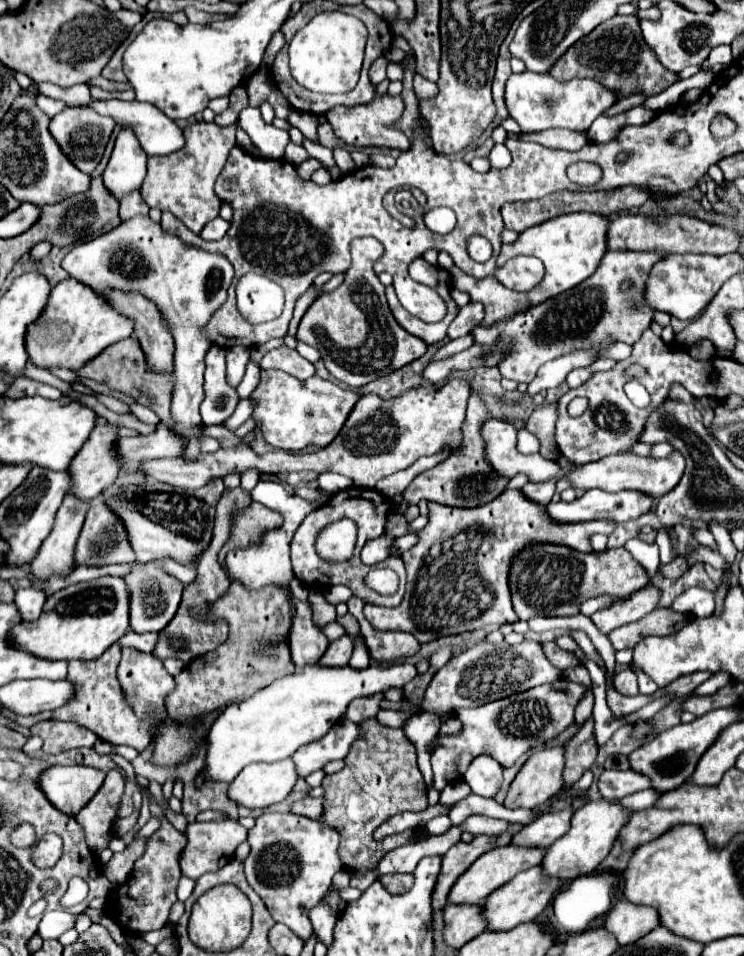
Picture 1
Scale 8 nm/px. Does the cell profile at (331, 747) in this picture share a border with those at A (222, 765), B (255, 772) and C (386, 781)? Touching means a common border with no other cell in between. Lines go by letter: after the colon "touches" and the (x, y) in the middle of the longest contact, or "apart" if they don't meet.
A: touches (317, 739)
B: touches (294, 766)
C: touches (354, 741)

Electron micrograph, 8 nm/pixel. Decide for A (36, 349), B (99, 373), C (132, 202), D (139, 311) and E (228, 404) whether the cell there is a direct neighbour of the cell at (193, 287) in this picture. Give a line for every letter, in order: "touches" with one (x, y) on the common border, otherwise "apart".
A: touches (83, 283)
B: touches (170, 400)
C: touches (134, 216)
D: touches (133, 291)
E: touches (203, 384)

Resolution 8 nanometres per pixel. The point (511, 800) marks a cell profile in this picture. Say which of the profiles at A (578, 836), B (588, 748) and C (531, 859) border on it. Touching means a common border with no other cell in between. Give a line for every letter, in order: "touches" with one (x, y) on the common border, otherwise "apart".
A: apart
B: touches (563, 767)
C: apart

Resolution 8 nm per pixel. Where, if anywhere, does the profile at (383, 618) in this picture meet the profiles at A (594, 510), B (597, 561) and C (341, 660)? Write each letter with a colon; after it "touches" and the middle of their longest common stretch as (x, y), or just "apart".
A: touches (574, 522)
B: touches (519, 550)
C: apart

